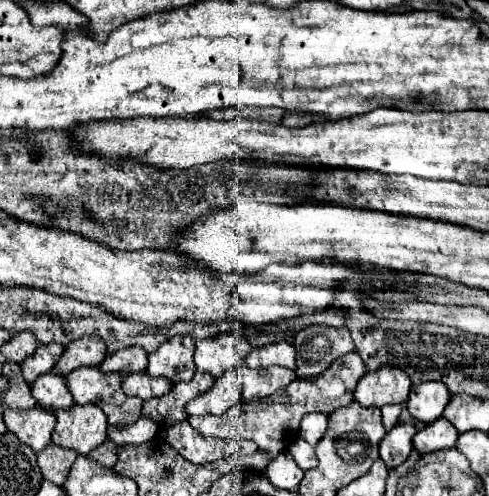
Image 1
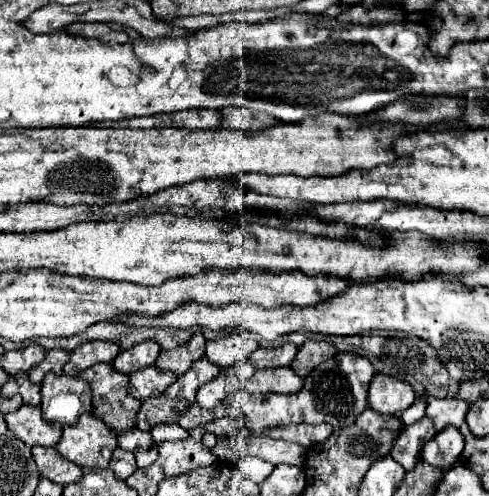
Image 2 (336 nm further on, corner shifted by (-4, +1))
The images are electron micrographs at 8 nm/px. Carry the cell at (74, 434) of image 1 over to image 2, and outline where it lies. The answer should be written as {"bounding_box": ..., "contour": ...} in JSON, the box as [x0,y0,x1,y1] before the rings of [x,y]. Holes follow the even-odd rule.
{"bounding_box":[58,413,118,467],"contour":[[[82,413],[76,425],[66,425],[58,453],[78,467],[108,467],[118,435],[92,413]]]}

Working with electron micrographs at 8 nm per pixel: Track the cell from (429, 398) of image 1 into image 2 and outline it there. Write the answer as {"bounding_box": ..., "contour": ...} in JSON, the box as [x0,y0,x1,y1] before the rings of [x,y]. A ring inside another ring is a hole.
{"bounding_box":[426,397,470,431],"contour":[[[428,397],[428,407],[426,407],[426,417],[432,419],[436,431],[446,429],[448,425],[460,427],[466,419],[466,413],[470,409],[468,401],[462,399],[438,399],[438,397]]]}

